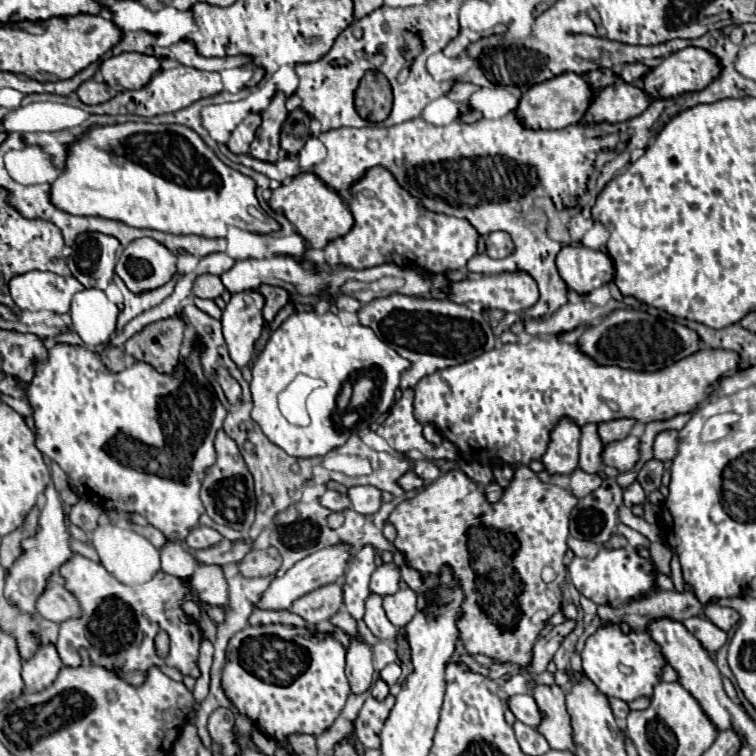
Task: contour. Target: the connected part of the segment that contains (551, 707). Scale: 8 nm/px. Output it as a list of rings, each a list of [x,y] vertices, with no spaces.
[[[538,684],[530,694],[542,712],[542,722],[536,730],[548,740],[552,750],[572,750],[572,728],[562,688],[558,684],[554,688]]]

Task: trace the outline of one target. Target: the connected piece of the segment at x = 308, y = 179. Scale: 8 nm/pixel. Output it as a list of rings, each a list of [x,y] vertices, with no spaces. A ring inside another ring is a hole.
[[[310,172],[300,174],[290,184],[282,184],[280,188],[272,190],[270,208],[278,214],[284,214],[312,248],[326,248],[332,240],[344,236],[344,232],[352,228],[352,212],[348,212],[344,200]]]

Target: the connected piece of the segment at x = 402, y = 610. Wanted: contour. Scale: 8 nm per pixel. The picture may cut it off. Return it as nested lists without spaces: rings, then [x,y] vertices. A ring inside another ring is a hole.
[[[400,588],[394,596],[386,596],[384,612],[394,626],[406,626],[416,614],[416,592],[410,588]]]

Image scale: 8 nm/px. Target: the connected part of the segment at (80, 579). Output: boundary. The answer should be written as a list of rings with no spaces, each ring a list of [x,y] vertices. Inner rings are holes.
[[[80,554],[66,564],[62,564],[60,574],[66,578],[66,588],[76,594],[82,616],[76,620],[66,620],[60,624],[60,636],[56,642],[56,650],[64,666],[78,668],[82,664],[80,650],[86,650],[92,664],[122,664],[126,658],[132,658],[144,646],[144,678],[148,668],[152,666],[172,666],[182,672],[182,676],[200,676],[198,668],[198,650],[200,650],[200,628],[188,618],[182,610],[182,598],[188,592],[184,580],[158,572],[150,582],[138,586],[126,586],[118,582],[108,570],[92,562]],[[158,630],[166,630],[170,636],[170,652],[168,656],[158,656],[154,648],[154,638]]]

